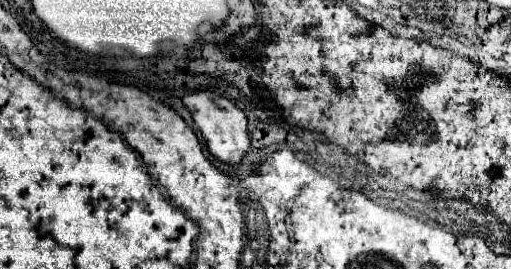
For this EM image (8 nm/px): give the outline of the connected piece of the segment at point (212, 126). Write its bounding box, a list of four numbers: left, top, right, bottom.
[184,94,250,166]

